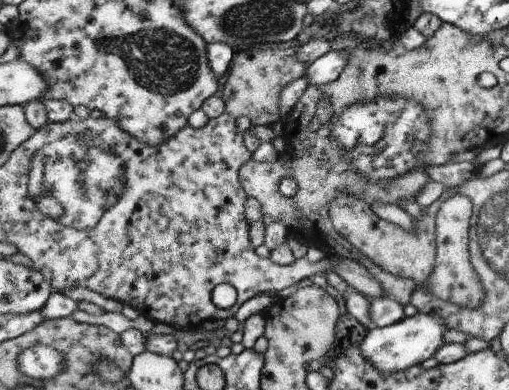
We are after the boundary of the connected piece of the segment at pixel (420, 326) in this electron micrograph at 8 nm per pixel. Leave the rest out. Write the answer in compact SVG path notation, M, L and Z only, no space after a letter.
M417 312L414 316L405 317L395 324L368 329L367 336L361 341L359 348L367 362L371 362L379 372L393 374L413 365L422 364L434 356L445 344L443 334L447 334L447 330L449 326L445 326L443 318L437 318L435 314Z

